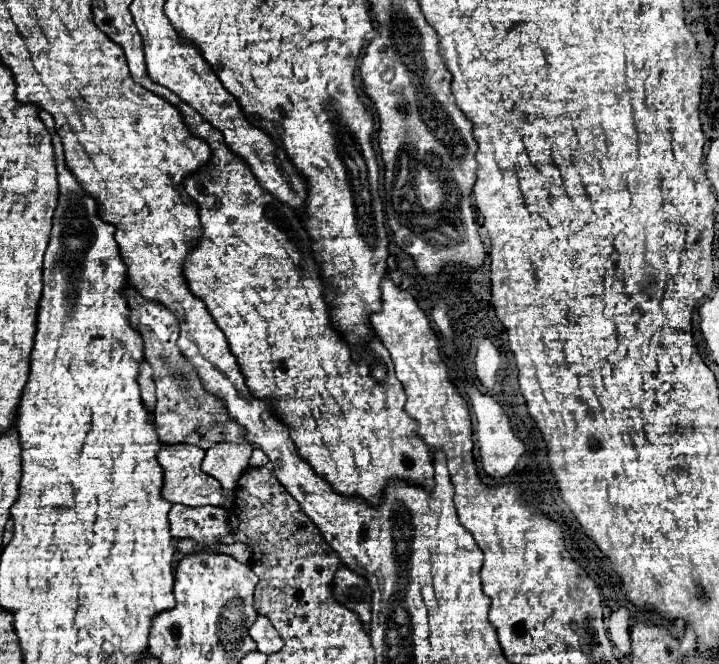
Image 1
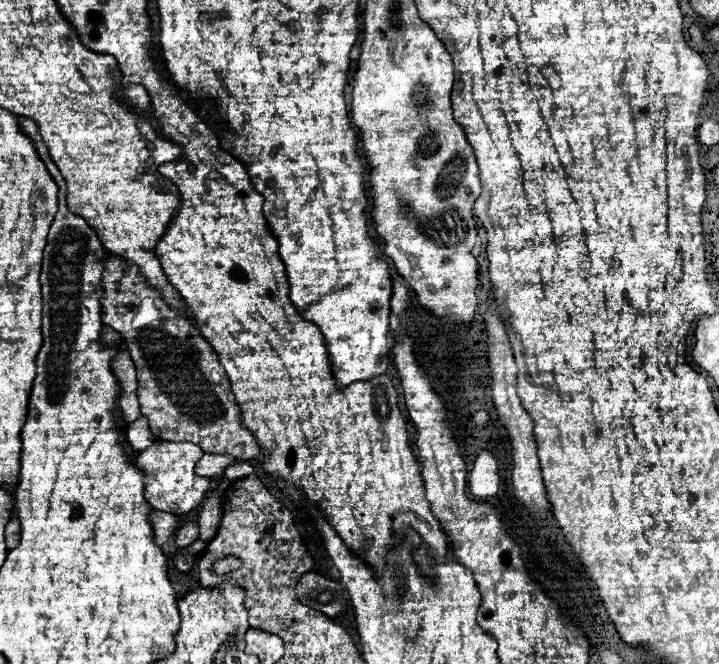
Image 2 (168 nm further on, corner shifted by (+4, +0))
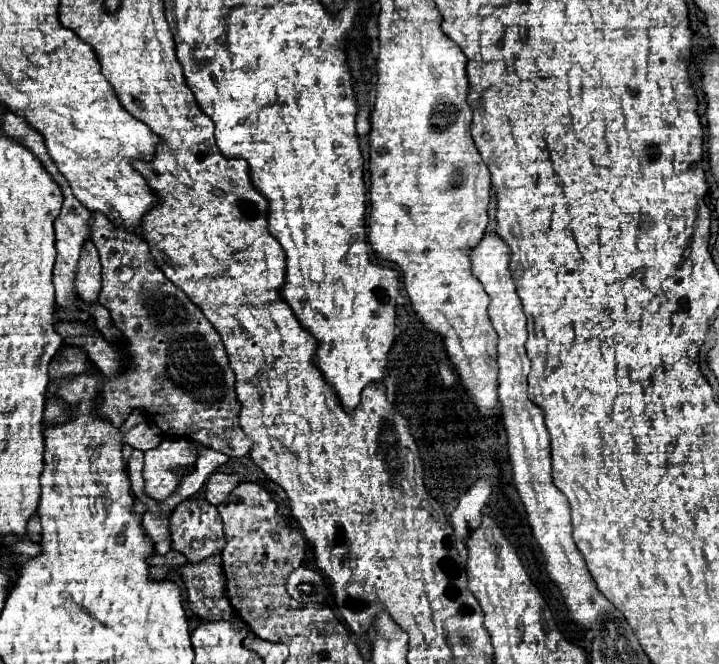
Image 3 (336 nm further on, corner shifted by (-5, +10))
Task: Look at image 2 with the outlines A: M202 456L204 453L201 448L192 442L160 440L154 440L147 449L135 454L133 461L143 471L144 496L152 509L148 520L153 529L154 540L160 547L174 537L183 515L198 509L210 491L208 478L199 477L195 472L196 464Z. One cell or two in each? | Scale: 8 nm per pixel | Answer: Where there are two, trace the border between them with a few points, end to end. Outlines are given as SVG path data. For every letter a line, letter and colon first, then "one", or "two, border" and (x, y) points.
A: two, border (152, 510), (159, 509), (173, 513), (180, 518)

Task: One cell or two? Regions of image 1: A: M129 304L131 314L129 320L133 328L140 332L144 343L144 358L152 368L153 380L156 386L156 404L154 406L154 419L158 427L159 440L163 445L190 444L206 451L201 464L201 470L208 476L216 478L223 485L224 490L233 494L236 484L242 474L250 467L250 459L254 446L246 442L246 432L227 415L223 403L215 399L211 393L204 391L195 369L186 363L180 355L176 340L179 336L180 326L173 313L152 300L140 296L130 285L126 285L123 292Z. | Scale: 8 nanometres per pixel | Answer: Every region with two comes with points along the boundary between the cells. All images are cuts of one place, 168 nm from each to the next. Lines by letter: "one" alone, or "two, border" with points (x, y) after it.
A: two, border (245, 442), (221, 441), (211, 445), (206, 451)

